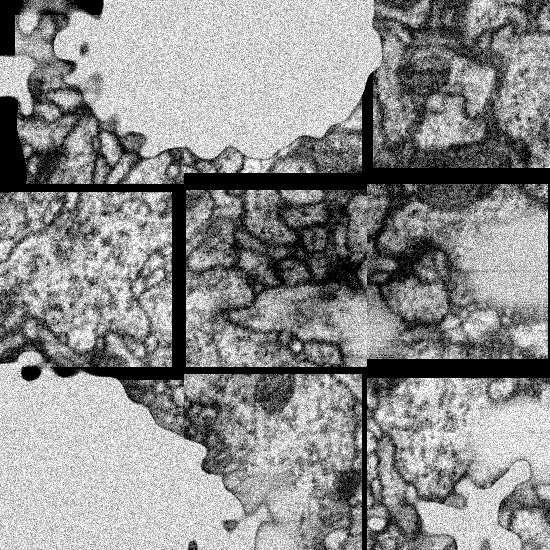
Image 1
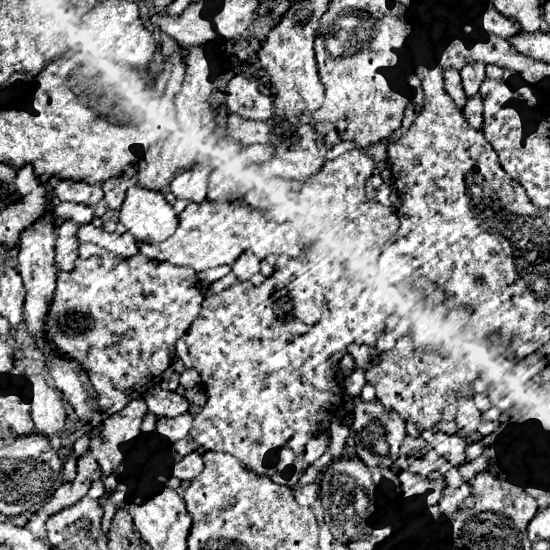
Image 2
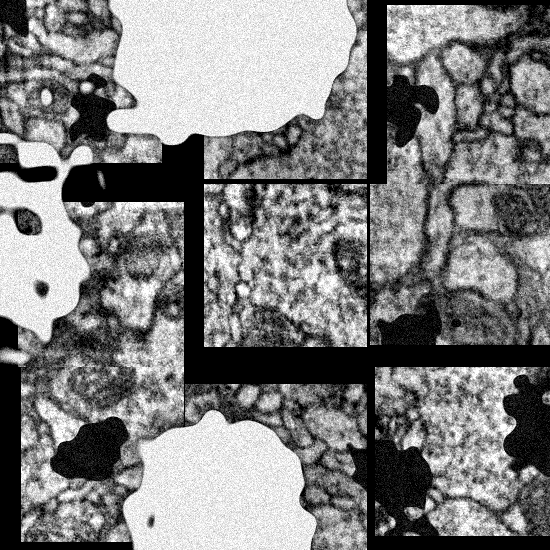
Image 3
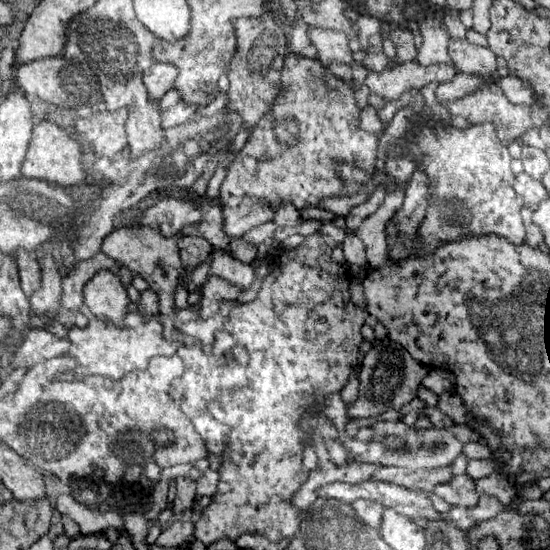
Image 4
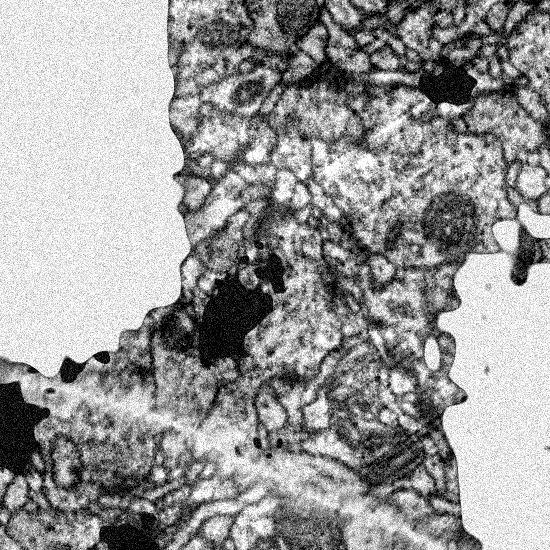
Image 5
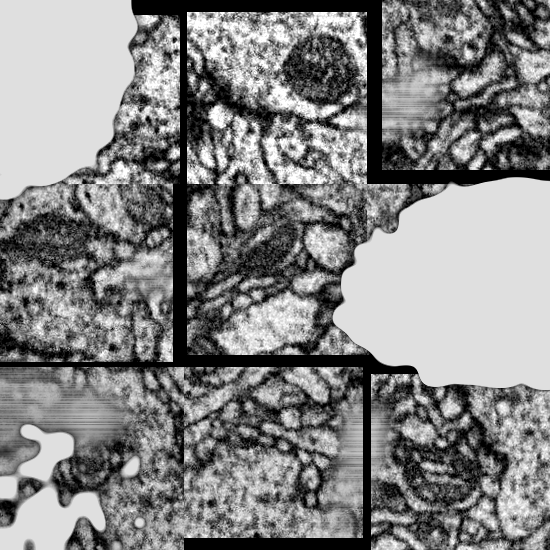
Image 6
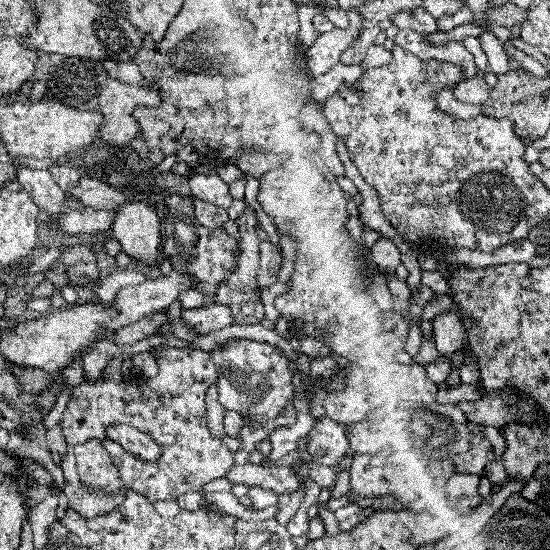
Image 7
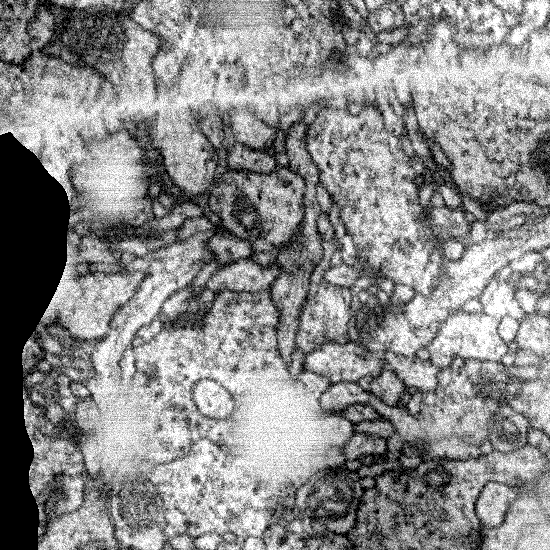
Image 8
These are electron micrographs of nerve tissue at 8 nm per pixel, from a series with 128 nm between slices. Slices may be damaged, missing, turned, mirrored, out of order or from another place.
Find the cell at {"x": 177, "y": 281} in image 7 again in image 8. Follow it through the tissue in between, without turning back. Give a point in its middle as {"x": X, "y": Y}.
{"x": 174, "y": 268}

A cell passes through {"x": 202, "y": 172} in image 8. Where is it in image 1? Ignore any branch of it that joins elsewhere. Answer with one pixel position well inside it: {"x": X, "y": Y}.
{"x": 428, "y": 304}

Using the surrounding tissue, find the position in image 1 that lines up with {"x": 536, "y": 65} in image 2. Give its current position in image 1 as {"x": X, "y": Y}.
{"x": 56, "y": 131}

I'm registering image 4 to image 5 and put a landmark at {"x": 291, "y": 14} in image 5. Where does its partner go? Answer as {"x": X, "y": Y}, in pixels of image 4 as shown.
{"x": 265, "y": 33}

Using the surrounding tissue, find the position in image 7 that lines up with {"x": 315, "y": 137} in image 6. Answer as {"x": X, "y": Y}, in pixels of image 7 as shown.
{"x": 489, "y": 266}

